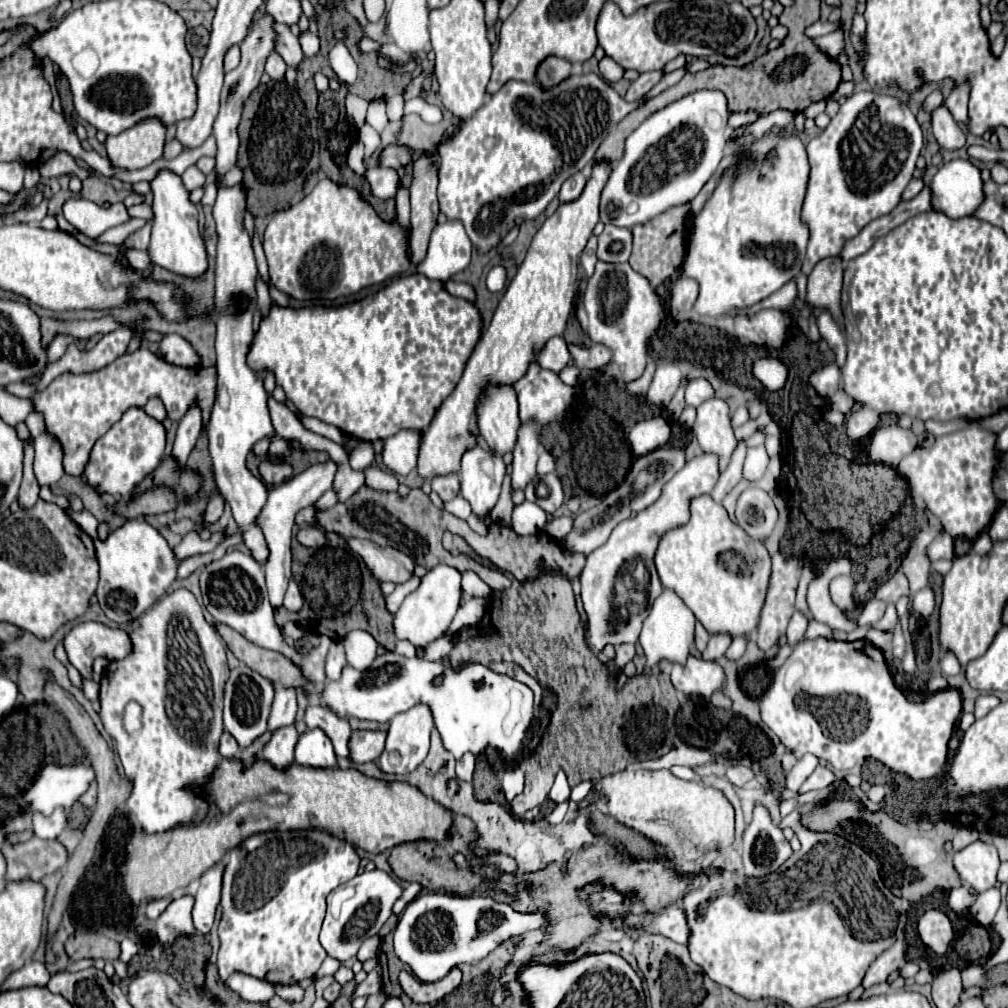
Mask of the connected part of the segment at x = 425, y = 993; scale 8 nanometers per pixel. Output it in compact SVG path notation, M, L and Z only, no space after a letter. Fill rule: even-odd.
M453 968L445 978L437 982L421 982L411 972L403 970L399 974L399 982L401 982L403 992L411 1000L421 1002L421 1004L433 1004L433 1002L443 1000L447 994L451 994L461 984L461 970Z

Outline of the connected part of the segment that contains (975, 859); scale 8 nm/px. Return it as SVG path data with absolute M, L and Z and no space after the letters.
M973 842L953 856L953 866L961 880L977 894L989 890L997 882L999 856L993 844Z

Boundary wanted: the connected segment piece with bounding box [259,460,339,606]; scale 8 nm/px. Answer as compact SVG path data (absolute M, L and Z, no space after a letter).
M327 460L323 464L313 464L299 476L293 476L291 480L271 488L271 492L269 492L269 500L259 516L259 526L261 526L261 530L267 538L267 546L269 546L269 560L265 564L265 576L267 576L267 588L269 588L269 598L271 598L273 606L283 604L287 582L291 576L291 534L293 534L293 526L295 526L293 518L301 508L307 508L313 502L317 502L333 486L337 470L339 470L339 464L333 460Z

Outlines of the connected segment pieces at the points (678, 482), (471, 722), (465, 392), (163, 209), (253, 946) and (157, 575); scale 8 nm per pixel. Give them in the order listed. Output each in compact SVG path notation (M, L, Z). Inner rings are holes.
M701 454L693 460L689 460L685 464L685 468L679 470L665 484L661 498L653 506L639 512L635 518L623 520L619 526L615 526L609 540L601 548L593 550L587 556L585 568L579 576L581 602L583 602L585 616L587 616L585 642L591 650L597 652L597 656L603 654L603 648L607 644L611 644L611 646L637 644L643 620L647 616L647 608L659 598L659 592L663 592L663 586L659 582L659 576L657 576L655 564L653 564L653 554L659 544L659 538L667 530L681 526L689 520L689 500L693 496L709 494L715 488L719 476L721 476L719 456ZM637 560L641 560L643 564L637 564ZM631 588L637 588L637 590L631 590Z
M385 652L373 662L373 672L377 674L373 688L363 688L365 674L345 666L339 680L325 682L319 692L319 704L329 708L339 718L357 718L357 720L391 720L395 714L413 708L415 704L427 704L433 712L437 730L441 732L445 748L461 758L465 752L479 754L483 748L493 746L505 758L521 754L523 734L533 720L533 692L507 676L493 674L487 666L471 664L463 666L459 672L447 660L419 660L405 658L395 652ZM437 674L445 674L441 686L433 686L431 680Z
M595 164L591 168L591 176L581 192L581 196L573 202L563 202L555 214L551 214L541 230L535 234L527 258L519 266L515 278L505 290L493 320L487 332L481 336L473 356L469 358L465 372L453 390L453 394L441 404L433 422L423 434L417 472L423 478L431 478L435 474L449 474L459 470L461 454L475 446L473 432L477 432L477 416L475 416L475 400L481 388L487 382L497 384L513 384L519 380L529 362L535 360L535 352L551 338L559 336L565 330L567 318L573 310L573 298L577 290L577 264L587 240L593 234L593 228L599 222L599 196L611 174L611 164Z
M159 170L149 184L153 192L153 232L149 244L151 262L179 276L203 278L207 272L207 250L199 232L199 212L189 200L189 190L183 186L181 176L171 170Z
M289 830L289 832L265 832L255 834L241 842L237 848L239 864L225 866L221 908L223 916L219 922L219 958L217 968L221 980L227 980L233 972L243 972L271 984L295 984L303 978L313 978L325 960L327 952L319 944L319 928L325 918L327 894L357 876L361 858L355 846L343 844L323 830Z
M127 520L105 540L95 540L101 572L97 586L99 606L113 622L127 622L151 608L177 578L177 562L165 538L145 520Z

